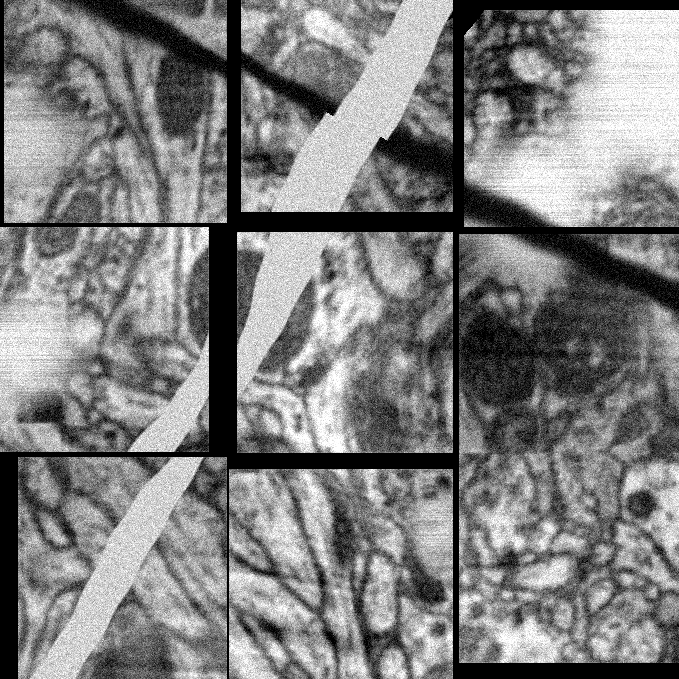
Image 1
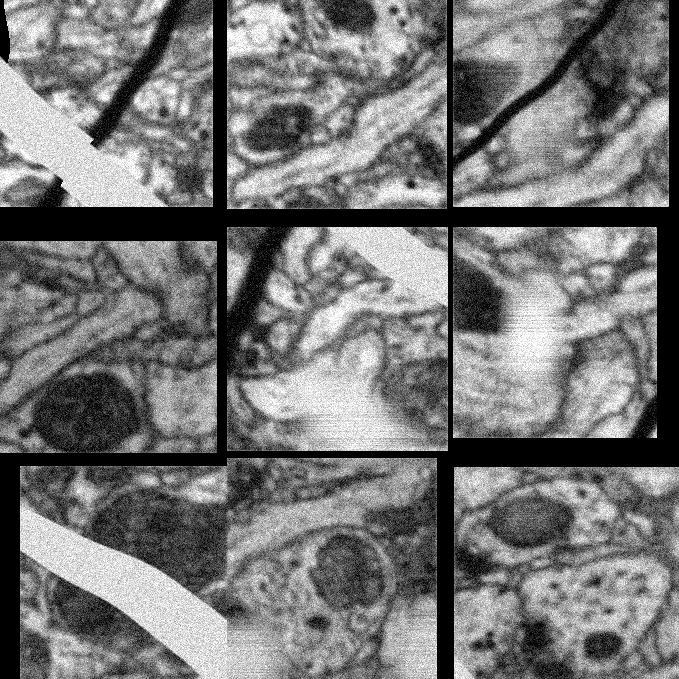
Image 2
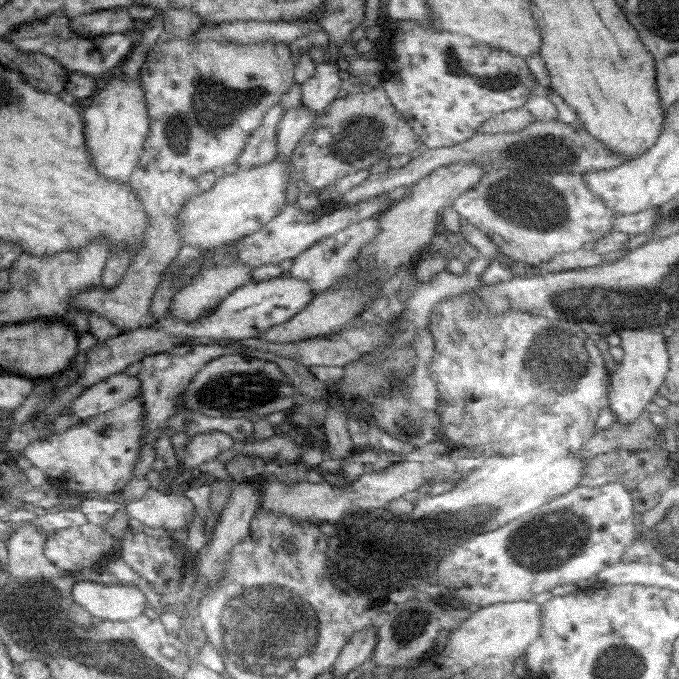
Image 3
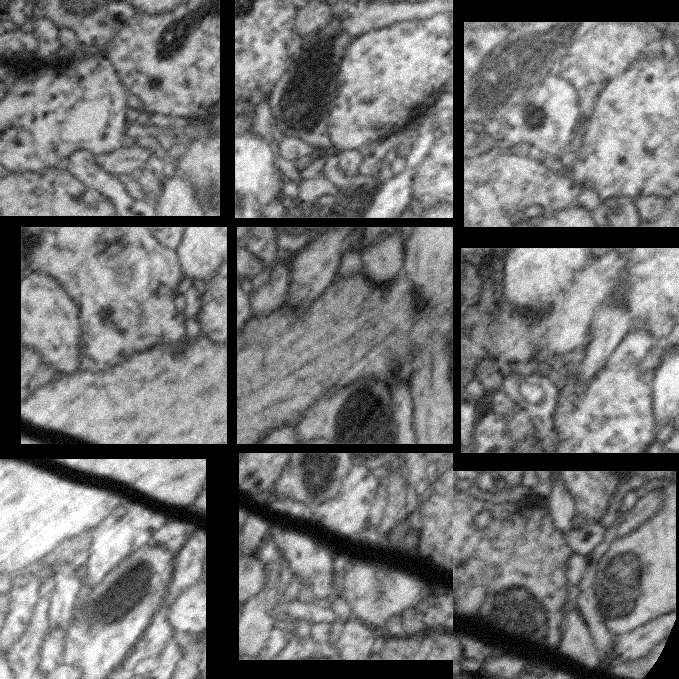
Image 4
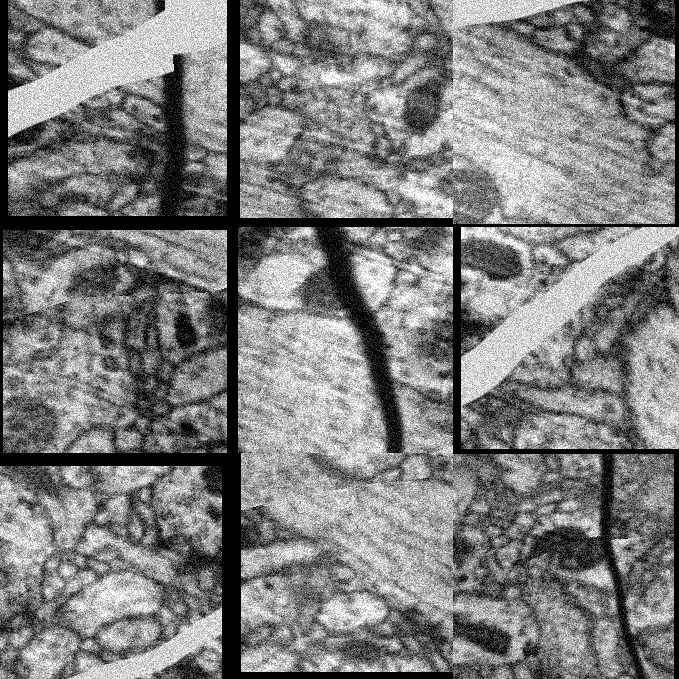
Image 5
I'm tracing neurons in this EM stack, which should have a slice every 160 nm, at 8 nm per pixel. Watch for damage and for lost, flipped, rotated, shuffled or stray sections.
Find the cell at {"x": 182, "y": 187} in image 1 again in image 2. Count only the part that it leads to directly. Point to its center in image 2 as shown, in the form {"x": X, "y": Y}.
{"x": 93, "y": 415}

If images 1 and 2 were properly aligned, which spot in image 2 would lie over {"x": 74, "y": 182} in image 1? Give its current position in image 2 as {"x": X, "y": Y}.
{"x": 24, "y": 283}

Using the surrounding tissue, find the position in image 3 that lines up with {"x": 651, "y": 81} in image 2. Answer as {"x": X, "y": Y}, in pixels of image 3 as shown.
{"x": 426, "y": 133}

